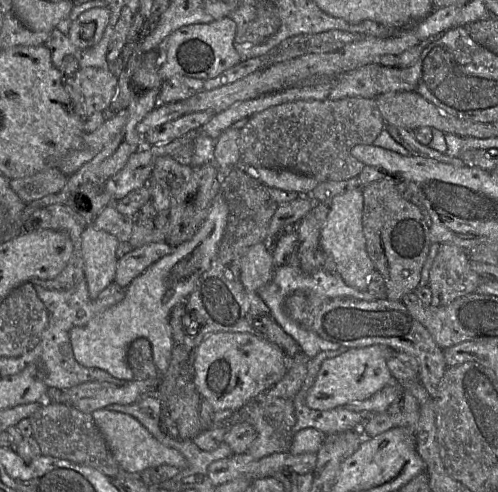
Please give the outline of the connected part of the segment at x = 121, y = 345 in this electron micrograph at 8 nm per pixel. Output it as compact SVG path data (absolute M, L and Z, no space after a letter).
M221 191L216 195L211 211L202 223L193 238L174 251L162 257L148 267L141 275L136 277L126 287L124 298L117 304L110 306L92 318L85 326L73 327L70 330L70 341L75 359L87 368L101 369L115 378L127 381L134 380L133 372L129 367L126 356L130 344L138 338L146 338L152 347L153 362L159 374L167 371L173 348L172 328L170 325L170 312L174 306L186 300L193 292L198 280L204 272L210 269L212 261L218 258L219 245L223 239L228 219L228 206Z

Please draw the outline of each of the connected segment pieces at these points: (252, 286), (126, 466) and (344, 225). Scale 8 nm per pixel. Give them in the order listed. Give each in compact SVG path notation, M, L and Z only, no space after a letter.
M258 243L242 257L239 280L246 290L258 292L272 280L276 268L272 253L263 243Z
M105 408L91 414L115 460L125 471L139 474L147 468L161 464L170 464L180 470L187 466L187 460L183 454L160 443L134 417Z
M360 187L335 196L329 204L329 212L319 239L319 247L335 263L336 274L358 290L367 290L369 278L375 271L366 250L362 224L363 202L363 190Z

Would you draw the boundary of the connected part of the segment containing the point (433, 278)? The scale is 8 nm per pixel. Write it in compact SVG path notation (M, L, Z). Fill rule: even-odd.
M450 242L439 245L428 282L432 294L431 305L436 307L475 293L481 280L470 267L468 250Z

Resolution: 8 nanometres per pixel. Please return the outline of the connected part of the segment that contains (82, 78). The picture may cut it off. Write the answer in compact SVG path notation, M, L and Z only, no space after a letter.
M79 68L73 75L64 78L64 87L70 95L75 113L87 118L111 104L118 91L118 77L109 69Z

